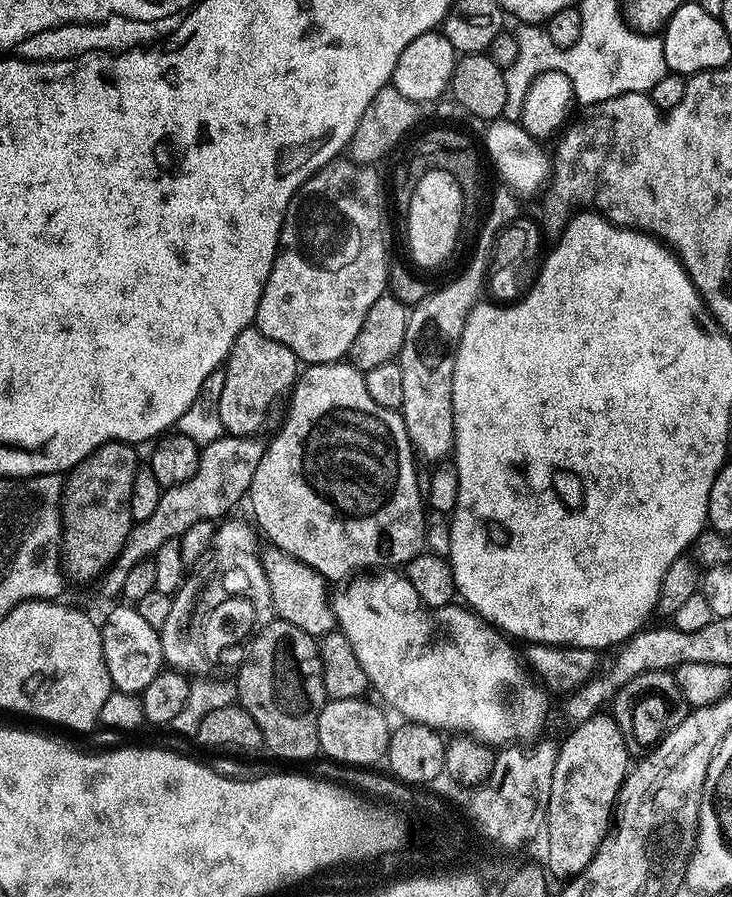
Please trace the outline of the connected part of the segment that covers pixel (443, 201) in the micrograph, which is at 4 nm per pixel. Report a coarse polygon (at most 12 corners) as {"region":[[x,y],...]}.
{"region":[[430,170],[410,198],[406,252],[417,269],[451,258],[463,192]]}

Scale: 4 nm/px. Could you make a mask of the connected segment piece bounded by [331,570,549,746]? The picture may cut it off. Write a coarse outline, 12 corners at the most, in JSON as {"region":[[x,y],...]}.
{"region":[[384,570],[331,597],[405,721],[506,746],[549,697],[491,624]]}

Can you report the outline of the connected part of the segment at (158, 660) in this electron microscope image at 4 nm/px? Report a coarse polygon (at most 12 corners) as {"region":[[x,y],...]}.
{"region":[[135,607],[102,620],[113,689],[140,694],[165,667]]}

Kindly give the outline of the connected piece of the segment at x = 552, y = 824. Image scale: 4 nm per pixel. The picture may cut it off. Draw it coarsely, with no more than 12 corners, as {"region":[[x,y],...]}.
{"region":[[611,715],[559,741],[546,821],[553,877],[590,866],[630,767]]}

